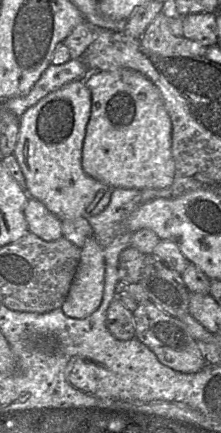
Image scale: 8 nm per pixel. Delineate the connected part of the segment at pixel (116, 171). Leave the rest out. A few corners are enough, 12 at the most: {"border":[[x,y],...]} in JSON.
{"border":[[91,71],[87,175],[111,188],[175,178],[153,82]]}

